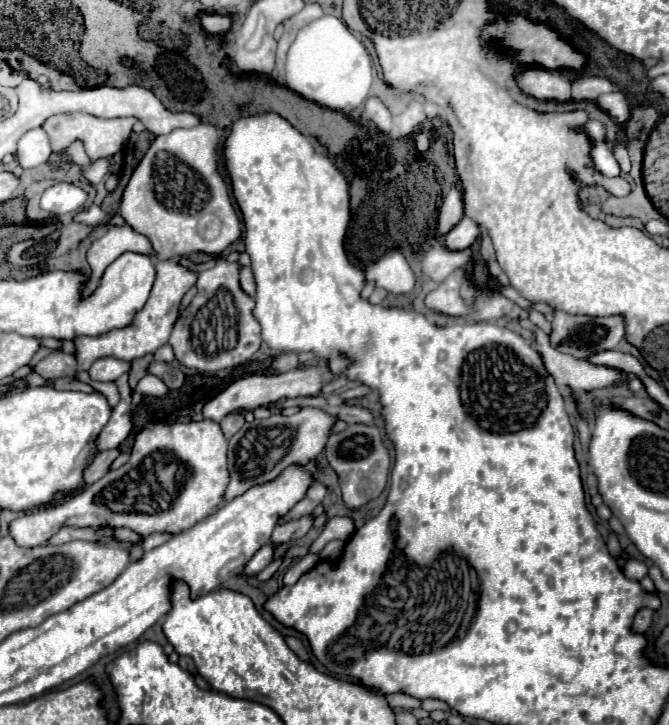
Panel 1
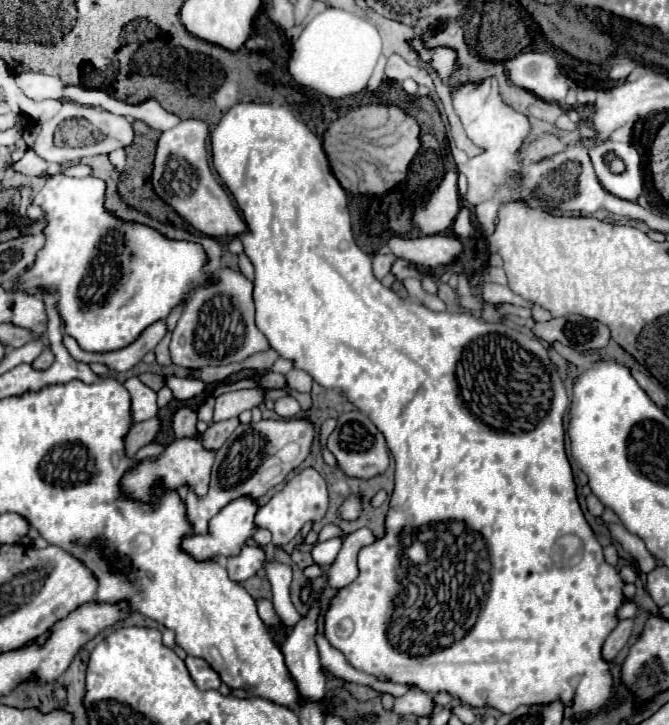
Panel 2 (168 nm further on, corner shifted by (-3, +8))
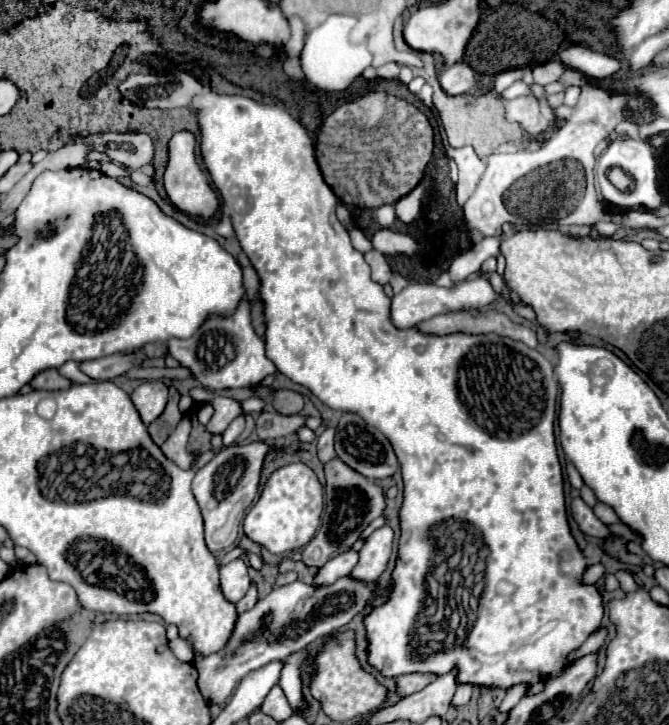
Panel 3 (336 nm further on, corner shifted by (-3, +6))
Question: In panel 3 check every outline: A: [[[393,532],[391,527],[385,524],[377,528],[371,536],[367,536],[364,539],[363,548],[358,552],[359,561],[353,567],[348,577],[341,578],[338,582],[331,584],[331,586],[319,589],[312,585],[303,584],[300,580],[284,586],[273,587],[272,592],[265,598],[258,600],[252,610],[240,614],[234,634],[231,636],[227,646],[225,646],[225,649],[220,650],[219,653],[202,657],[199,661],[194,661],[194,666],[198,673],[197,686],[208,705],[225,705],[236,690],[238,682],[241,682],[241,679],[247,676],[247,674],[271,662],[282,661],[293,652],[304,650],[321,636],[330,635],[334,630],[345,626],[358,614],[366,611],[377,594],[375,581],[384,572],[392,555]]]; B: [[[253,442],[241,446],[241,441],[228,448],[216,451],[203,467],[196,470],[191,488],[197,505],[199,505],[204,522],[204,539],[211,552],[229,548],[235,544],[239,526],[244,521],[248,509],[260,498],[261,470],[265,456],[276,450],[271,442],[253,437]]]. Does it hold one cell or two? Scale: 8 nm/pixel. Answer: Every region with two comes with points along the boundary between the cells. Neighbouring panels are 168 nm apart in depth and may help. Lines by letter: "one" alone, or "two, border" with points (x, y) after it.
A: two, border (347, 577), (361, 581), (374, 584)
B: one

